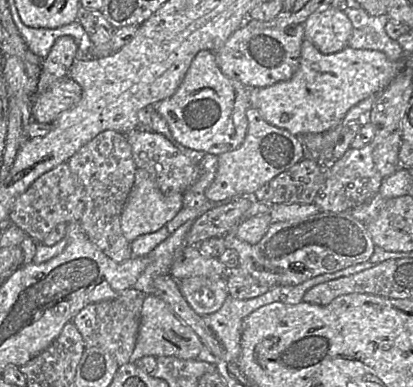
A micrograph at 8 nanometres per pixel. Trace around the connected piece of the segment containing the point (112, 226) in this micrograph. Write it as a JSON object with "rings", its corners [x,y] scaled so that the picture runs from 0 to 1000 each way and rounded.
{"rings":[[[278,336],[247,339],[172,403],[162,424],[203,483],[206,535],[191,576],[213,618],[278,677],[322,664],[317,625],[293,594],[295,543],[334,437],[305,351]]]}

